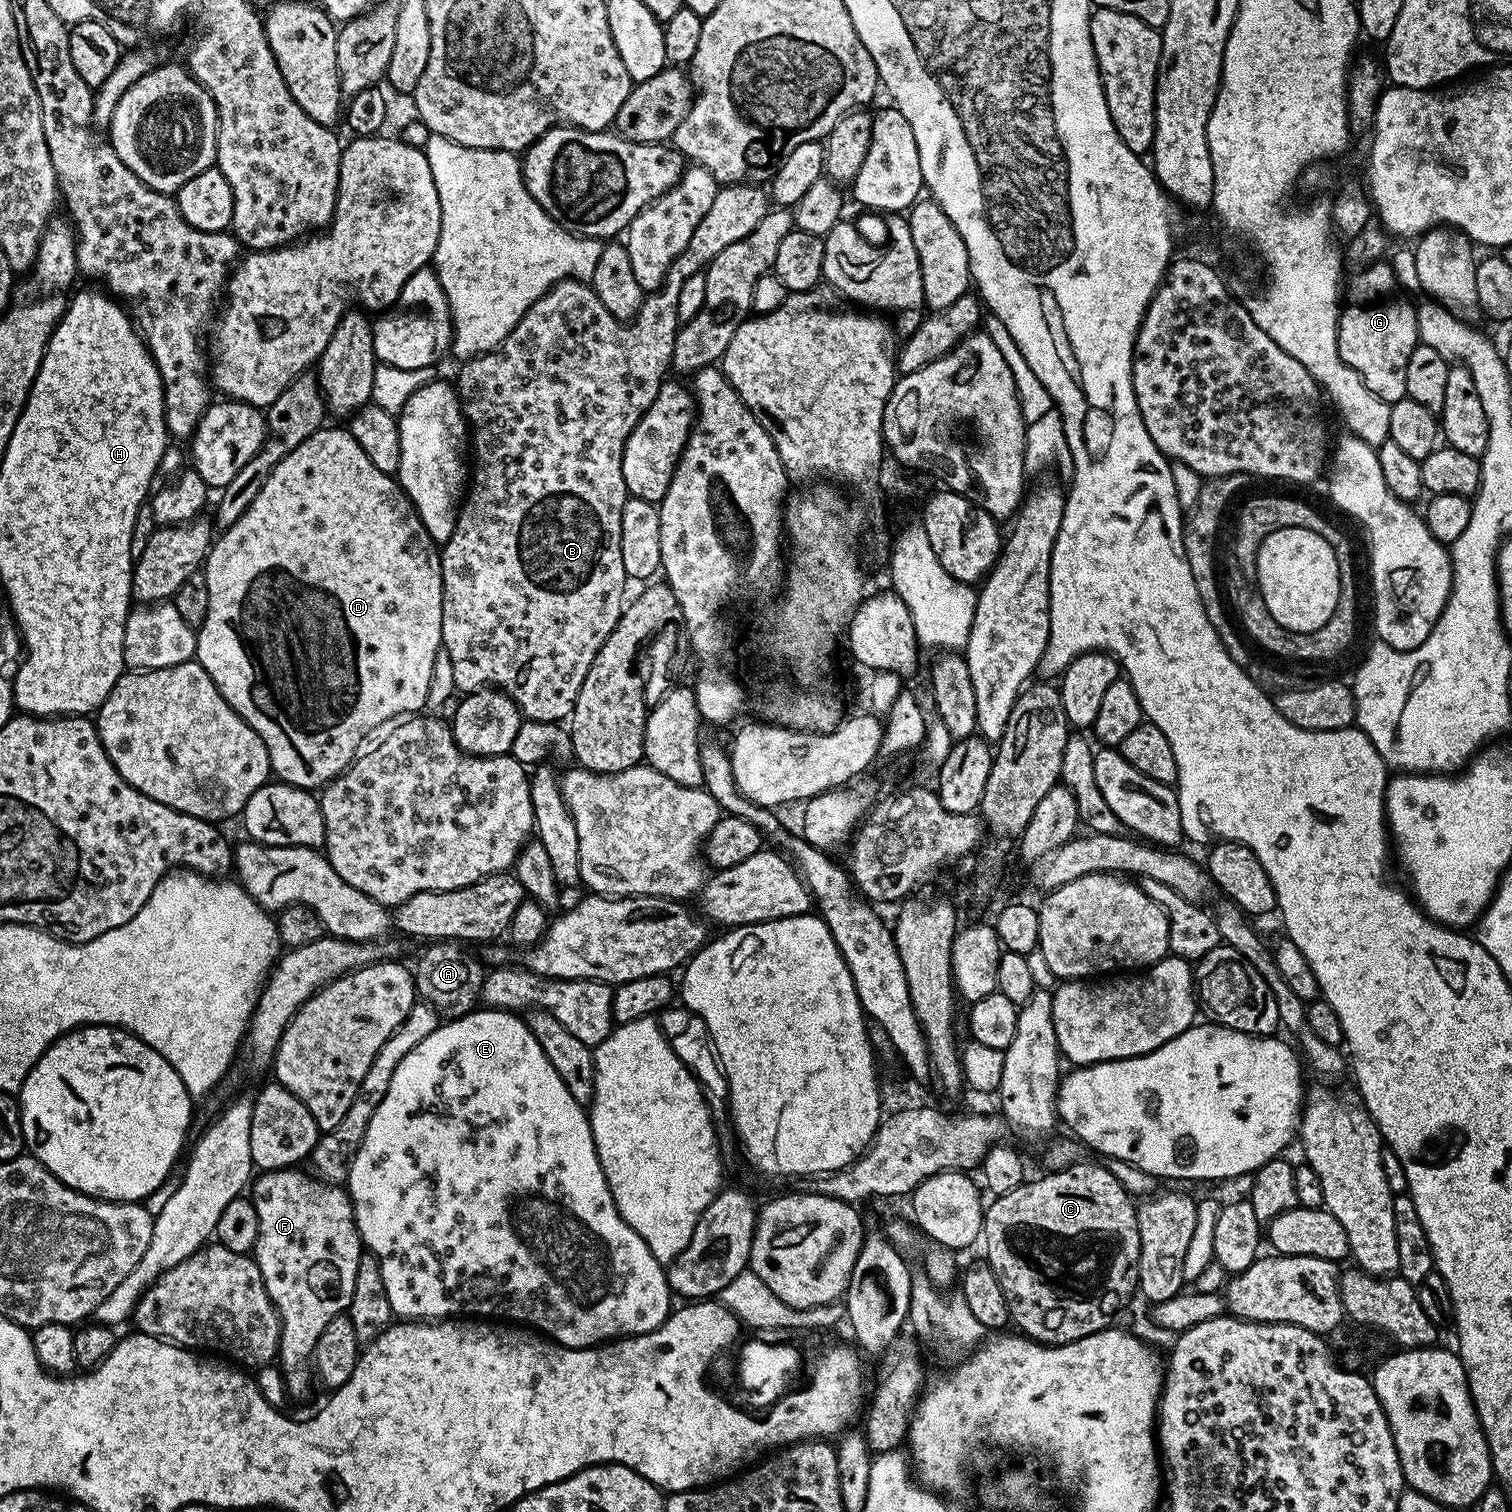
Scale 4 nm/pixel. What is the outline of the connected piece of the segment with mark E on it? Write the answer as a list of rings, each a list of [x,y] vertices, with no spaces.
[[[473,1010],[467,1012],[465,1016],[457,1016],[441,1023],[434,1030],[434,1034],[430,1034],[430,1038],[422,1038],[422,1042],[418,1042],[418,1046],[414,1046],[414,1050],[410,1050],[410,1054],[406,1054],[406,1058],[402,1058],[402,1062],[398,1062],[398,1070],[394,1070],[394,1078],[390,1078],[390,1090],[386,1090],[386,1098],[382,1098],[378,1110],[374,1110],[374,1118],[368,1120],[366,1134],[354,1154],[352,1165],[348,1171],[346,1191],[352,1200],[360,1243],[380,1263],[382,1283],[386,1286],[386,1298],[390,1298],[393,1317],[404,1322],[435,1322],[445,1318],[456,1318],[461,1314],[468,1318],[503,1318],[505,1321],[527,1326],[547,1336],[549,1340],[561,1344],[563,1348],[599,1346],[617,1338],[641,1336],[662,1326],[662,1322],[674,1308],[674,1303],[672,1304],[674,1293],[668,1286],[668,1273],[665,1265],[660,1264],[658,1258],[654,1258],[654,1254],[650,1254],[650,1246],[646,1246],[646,1242],[642,1242],[642,1238],[638,1238],[638,1234],[634,1234],[634,1230],[630,1230],[630,1226],[626,1226],[622,1214],[618,1214],[618,1210],[614,1206],[614,1198],[610,1194],[608,1183],[602,1174],[602,1166],[598,1162],[592,1127],[588,1121],[585,1105],[574,1102],[574,1094],[570,1094],[570,1090],[566,1090],[566,1082],[562,1082],[562,1078],[558,1078],[558,1070],[554,1070],[554,1066],[550,1066],[550,1058],[546,1058],[546,1054],[542,1054],[542,1046],[538,1046],[538,1038],[534,1038],[534,1034],[523,1019],[519,1020],[519,1015],[505,1010],[480,1011]]]

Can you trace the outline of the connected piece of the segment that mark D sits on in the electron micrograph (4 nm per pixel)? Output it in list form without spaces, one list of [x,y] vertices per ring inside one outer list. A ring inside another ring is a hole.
[[[321,426],[314,434],[310,434],[310,438],[306,438],[306,442],[302,442],[302,446],[298,446],[298,450],[290,450],[290,454],[286,454],[286,458],[282,458],[282,462],[278,462],[278,466],[274,466],[270,478],[266,478],[266,486],[262,486],[262,490],[258,490],[258,498],[254,498],[254,502],[250,502],[250,508],[238,518],[238,522],[234,522],[234,526],[223,529],[215,537],[212,547],[208,550],[207,561],[202,568],[206,578],[206,586],[210,590],[210,610],[206,610],[204,624],[196,632],[196,655],[194,657],[196,663],[204,667],[206,674],[210,674],[210,678],[218,686],[222,698],[226,698],[228,705],[255,730],[258,738],[262,738],[270,758],[271,775],[277,781],[292,784],[296,788],[307,788],[309,790],[323,789],[324,785],[330,783],[335,776],[339,776],[341,772],[346,771],[349,764],[356,759],[361,751],[360,743],[379,724],[384,724],[387,720],[392,719],[392,721],[395,721],[405,714],[419,713],[427,705],[430,674],[434,674],[434,658],[442,650],[442,598],[444,597],[444,583],[442,582],[442,566],[440,565],[441,549],[432,541],[430,534],[426,534],[426,526],[422,522],[422,518],[416,513],[416,507],[412,505],[412,500],[405,494],[399,483],[389,473],[378,470],[378,466],[374,466],[374,462],[370,462],[370,458],[366,458],[366,453],[362,451],[362,446],[358,446],[358,442],[354,442],[354,438],[347,430],[343,427],[328,427]]]

